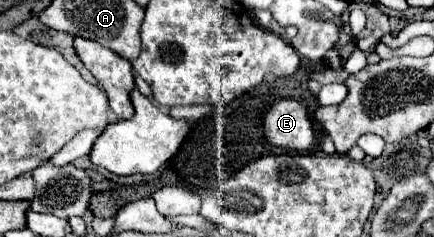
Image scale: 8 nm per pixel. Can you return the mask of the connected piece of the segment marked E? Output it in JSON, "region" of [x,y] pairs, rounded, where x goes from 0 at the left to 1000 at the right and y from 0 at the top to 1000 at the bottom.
{"region":[[[647,414],[624,439],[606,481],[606,557],[611,591],[643,624],[721,633],[735,608],[707,456],[675,414]]]}

